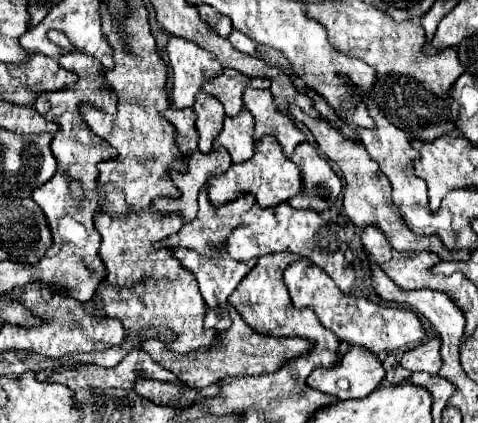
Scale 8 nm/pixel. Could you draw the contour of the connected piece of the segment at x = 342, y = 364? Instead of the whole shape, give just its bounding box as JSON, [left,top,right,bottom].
[308,342,384,400]

